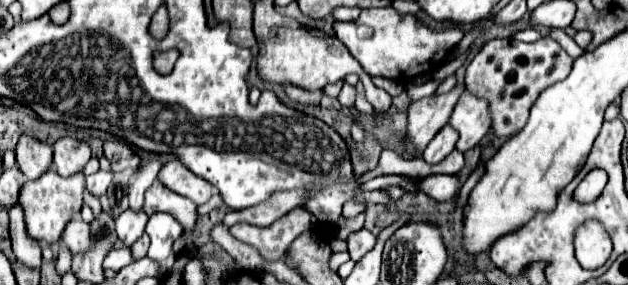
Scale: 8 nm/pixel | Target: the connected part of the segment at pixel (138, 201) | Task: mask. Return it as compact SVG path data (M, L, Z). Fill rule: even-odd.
M156 158L142 160L138 172L130 178L130 184L128 184L130 210L134 210L134 212L140 212L140 210L142 210L142 206L144 206L144 192L146 192L146 190L152 186L152 182L156 180L160 166L162 166L162 164L160 164Z

